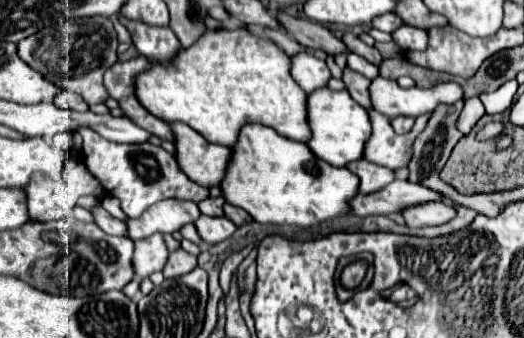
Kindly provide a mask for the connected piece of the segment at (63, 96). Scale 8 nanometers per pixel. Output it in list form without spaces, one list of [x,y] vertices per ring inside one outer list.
[[[59,91],[55,101],[53,101],[59,109],[71,109],[71,111],[87,111],[87,103],[83,103],[83,99],[79,99],[79,95],[71,93],[71,91]]]

